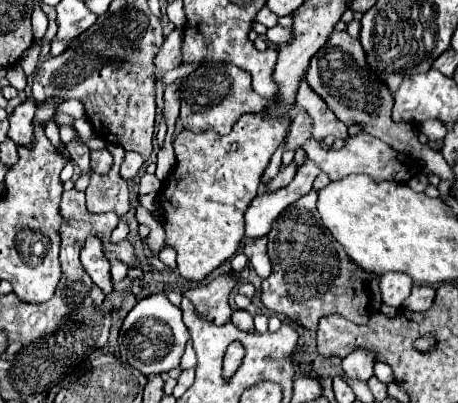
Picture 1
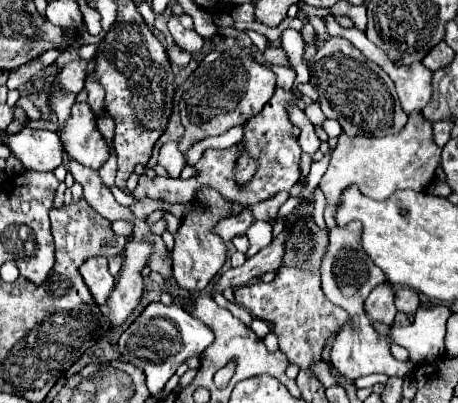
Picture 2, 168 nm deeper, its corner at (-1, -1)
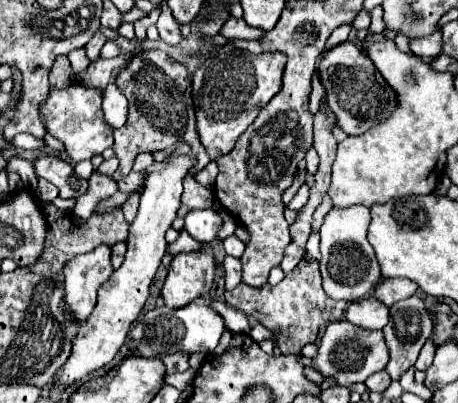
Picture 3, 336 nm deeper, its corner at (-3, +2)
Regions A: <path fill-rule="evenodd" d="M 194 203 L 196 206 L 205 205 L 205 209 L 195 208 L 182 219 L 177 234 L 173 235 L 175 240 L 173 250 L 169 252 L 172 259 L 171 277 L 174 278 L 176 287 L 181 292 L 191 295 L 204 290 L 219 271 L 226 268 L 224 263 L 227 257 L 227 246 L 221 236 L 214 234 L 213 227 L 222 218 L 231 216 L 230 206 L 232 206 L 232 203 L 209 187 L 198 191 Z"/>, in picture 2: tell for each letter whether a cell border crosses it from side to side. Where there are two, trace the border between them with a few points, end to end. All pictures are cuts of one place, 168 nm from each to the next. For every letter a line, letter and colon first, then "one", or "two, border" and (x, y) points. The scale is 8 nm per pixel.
A: one

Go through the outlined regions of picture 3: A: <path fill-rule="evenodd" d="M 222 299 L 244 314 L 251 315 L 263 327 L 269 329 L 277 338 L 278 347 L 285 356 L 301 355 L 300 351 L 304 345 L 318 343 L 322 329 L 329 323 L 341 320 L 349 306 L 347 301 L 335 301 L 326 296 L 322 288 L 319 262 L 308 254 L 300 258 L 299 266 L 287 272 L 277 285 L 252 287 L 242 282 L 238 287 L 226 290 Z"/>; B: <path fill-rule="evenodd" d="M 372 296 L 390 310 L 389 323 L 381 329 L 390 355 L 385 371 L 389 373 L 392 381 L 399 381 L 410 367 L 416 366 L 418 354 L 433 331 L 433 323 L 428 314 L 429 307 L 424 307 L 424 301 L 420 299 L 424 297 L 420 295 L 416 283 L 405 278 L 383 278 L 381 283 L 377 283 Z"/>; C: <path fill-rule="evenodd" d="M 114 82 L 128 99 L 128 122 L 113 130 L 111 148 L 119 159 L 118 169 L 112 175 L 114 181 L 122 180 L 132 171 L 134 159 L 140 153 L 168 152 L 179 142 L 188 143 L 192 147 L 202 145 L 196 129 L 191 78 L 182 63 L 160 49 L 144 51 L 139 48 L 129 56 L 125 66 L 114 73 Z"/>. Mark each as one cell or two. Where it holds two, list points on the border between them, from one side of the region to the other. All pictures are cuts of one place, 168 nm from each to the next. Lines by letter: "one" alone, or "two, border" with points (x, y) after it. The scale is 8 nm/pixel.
A: one
B: two, border (418, 293), (394, 302), (389, 308)
C: one

